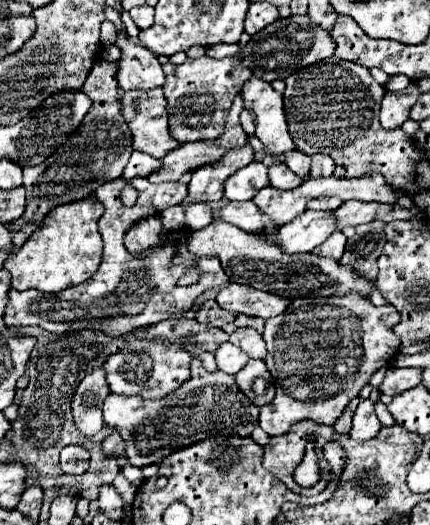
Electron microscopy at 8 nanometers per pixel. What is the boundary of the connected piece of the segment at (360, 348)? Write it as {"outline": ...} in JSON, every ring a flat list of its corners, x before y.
{"outline":[[353,292,345,296,331,296,323,304,307,304,303,308,289,306,281,316,265,320,263,338,267,342,267,358,265,364,275,380,275,398,271,400,269,408,261,408,259,426,269,434,285,434,289,426,303,418,311,418,317,424,331,426,349,400,357,398,361,388,369,382,371,374,387,366,389,360,397,354,399,338,393,334,393,326,399,322,399,312,395,306,373,306,365,296,353,296]]}

